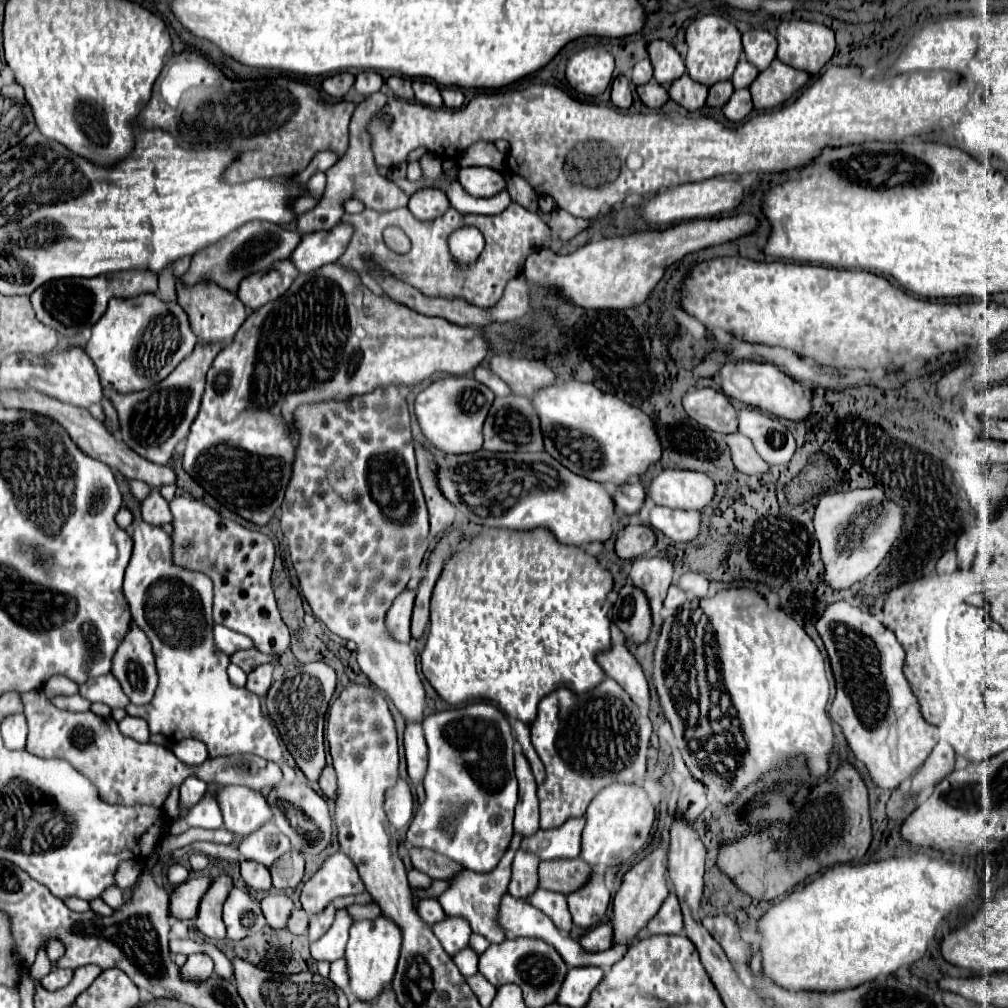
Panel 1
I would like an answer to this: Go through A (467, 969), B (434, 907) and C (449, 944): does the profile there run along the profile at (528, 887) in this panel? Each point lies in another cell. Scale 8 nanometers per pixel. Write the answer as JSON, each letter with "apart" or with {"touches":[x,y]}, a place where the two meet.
{"A":"apart","B":"apart","C":"apart"}

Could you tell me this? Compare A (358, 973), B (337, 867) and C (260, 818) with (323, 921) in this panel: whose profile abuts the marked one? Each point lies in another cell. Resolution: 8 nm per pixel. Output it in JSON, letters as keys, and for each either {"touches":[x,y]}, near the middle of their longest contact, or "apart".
{"A":"apart","B":{"touches":[321,910]},"C":"apart"}

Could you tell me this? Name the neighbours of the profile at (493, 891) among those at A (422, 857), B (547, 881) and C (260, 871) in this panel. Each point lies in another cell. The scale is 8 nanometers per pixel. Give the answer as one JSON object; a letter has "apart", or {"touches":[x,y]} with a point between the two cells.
{"A":{"touches":[457,874]},"B":"apart","C":"apart"}

